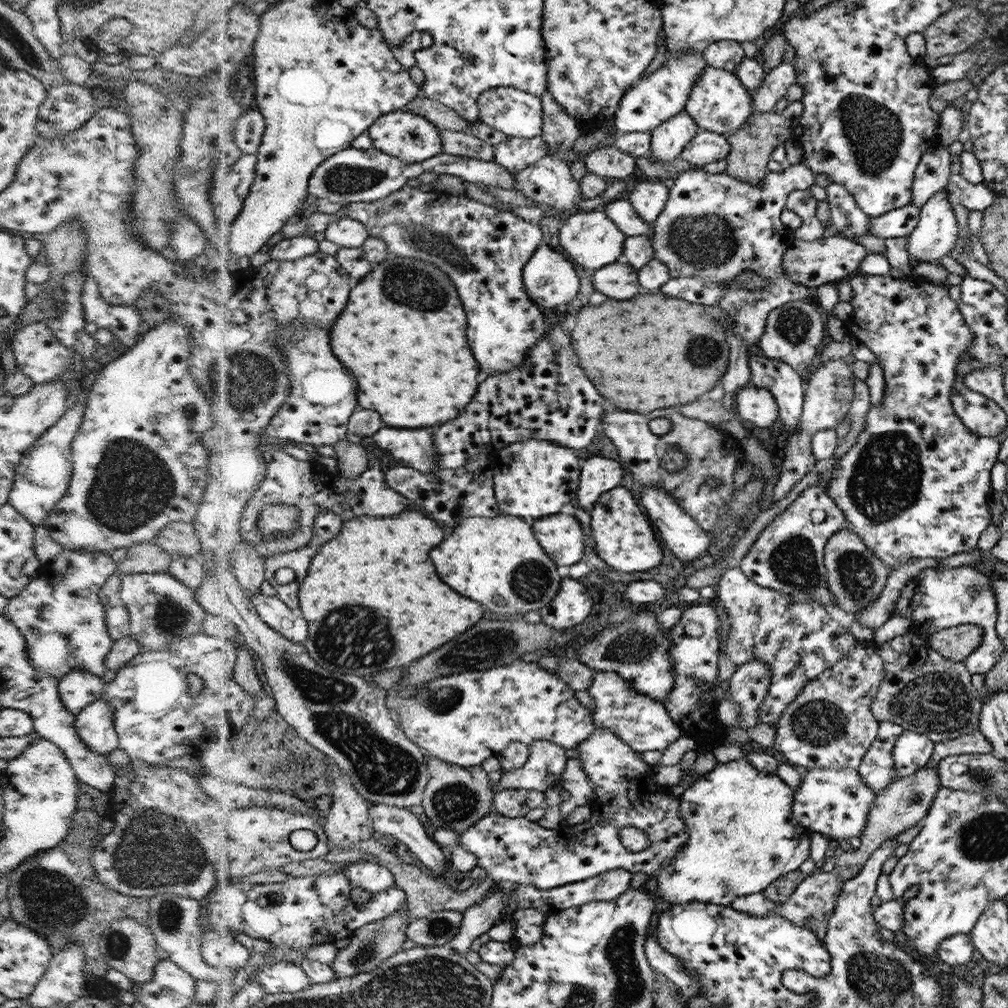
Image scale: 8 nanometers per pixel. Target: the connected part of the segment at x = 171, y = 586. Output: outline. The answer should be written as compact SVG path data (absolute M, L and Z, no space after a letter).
M168 571L125 574L121 577L120 598L129 612L130 635L140 643L142 650L159 650L185 636L203 633L207 612L196 600L195 590L186 588L180 581Z

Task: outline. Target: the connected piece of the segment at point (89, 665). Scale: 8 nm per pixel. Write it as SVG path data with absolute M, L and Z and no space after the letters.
M63 548L51 562L42 564L38 576L18 596L8 601L4 615L8 620L13 620L24 635L31 665L38 673L60 680L72 669L82 667L103 677L107 670L105 658L112 648L113 640L106 626L105 608L99 599L99 593L116 566L117 562L109 553Z

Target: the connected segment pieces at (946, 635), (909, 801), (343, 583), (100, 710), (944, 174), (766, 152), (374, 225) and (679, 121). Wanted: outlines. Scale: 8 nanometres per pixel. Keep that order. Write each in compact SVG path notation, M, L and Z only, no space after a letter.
M961 624L935 632L926 642L948 660L969 661L969 656L983 643L983 630L975 624Z
M927 763L915 774L896 779L884 791L879 792L876 800L870 806L869 823L866 824L866 830L859 836L862 845L858 850L848 852L838 849L834 856L836 865L834 865L832 872L838 873L841 879L850 879L850 876L856 876L872 852L876 851L887 838L898 836L899 833L923 821L932 802L934 802L934 798L936 798L936 794L938 794L938 790L940 790L940 786L939 769L937 766L929 766Z
M407 510L401 515L395 517L375 517L365 516L362 518L349 520L344 523L342 534L328 542L320 554L313 560L314 566L309 570L309 576L304 580L300 591L300 612L306 612L306 620L310 620L309 639L305 645L309 648L310 654L322 665L333 671L338 671L347 675L356 675L359 677L369 678L371 675L388 668L396 668L396 666L404 666L410 662L416 662L422 656L428 656L430 652L442 648L444 644L452 642L454 638L458 638L460 634L464 634L468 628L472 628L484 614L482 606L478 602L470 602L466 596L460 596L454 588L450 588L446 582L442 582L442 578L436 574L436 564L432 560L432 550L442 544L446 540L446 532L444 528L438 524L437 520L432 520L431 516L424 516L423 511Z
M100 697L76 715L76 732L93 751L107 756L111 750L119 748L114 717L111 704Z
M939 142L922 155L912 186L914 206L921 208L929 198L944 190L952 172L956 170L950 156L947 147Z
M775 112L754 113L750 116L748 123L740 129L726 133L730 152L725 161L727 167L725 173L730 173L743 181L757 185L763 181L766 173L770 172L768 163L771 159L772 151L779 145L790 140L793 120L784 118Z
M412 186L374 202L357 202L346 205L341 212L368 225L372 237L383 238L389 244L390 255L417 258L437 264L457 284L464 302L466 316L470 318L470 348L478 356L481 368L480 381L496 373L508 373L522 365L531 348L546 335L546 322L536 304L530 301L524 283L524 264L529 262L543 232L532 222L524 222L515 213L480 203L470 197L457 198L450 192L433 190L424 192Z
M686 111L671 116L651 133L650 155L659 161L670 161L678 158L684 148L692 142L698 130L700 128L694 117L691 117Z

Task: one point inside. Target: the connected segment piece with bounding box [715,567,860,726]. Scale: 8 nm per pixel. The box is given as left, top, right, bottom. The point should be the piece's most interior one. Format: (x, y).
(799, 640)

